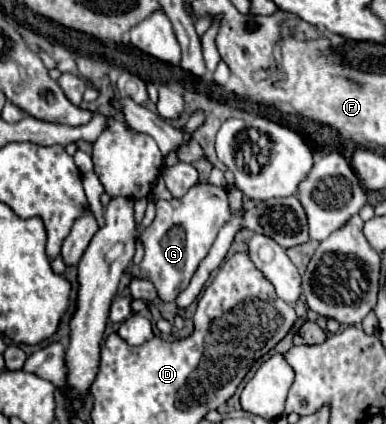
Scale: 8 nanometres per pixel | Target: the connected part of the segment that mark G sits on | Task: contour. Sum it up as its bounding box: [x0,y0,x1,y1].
[128,182,232,302]

